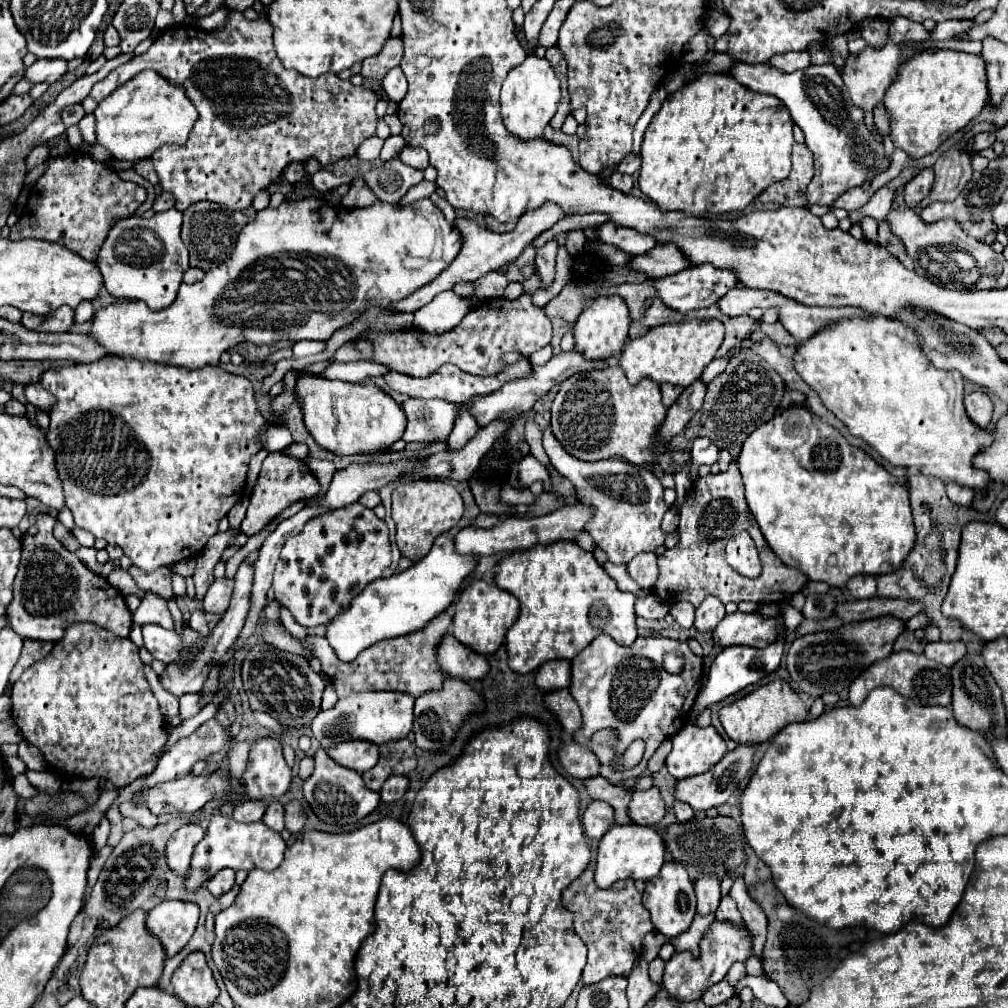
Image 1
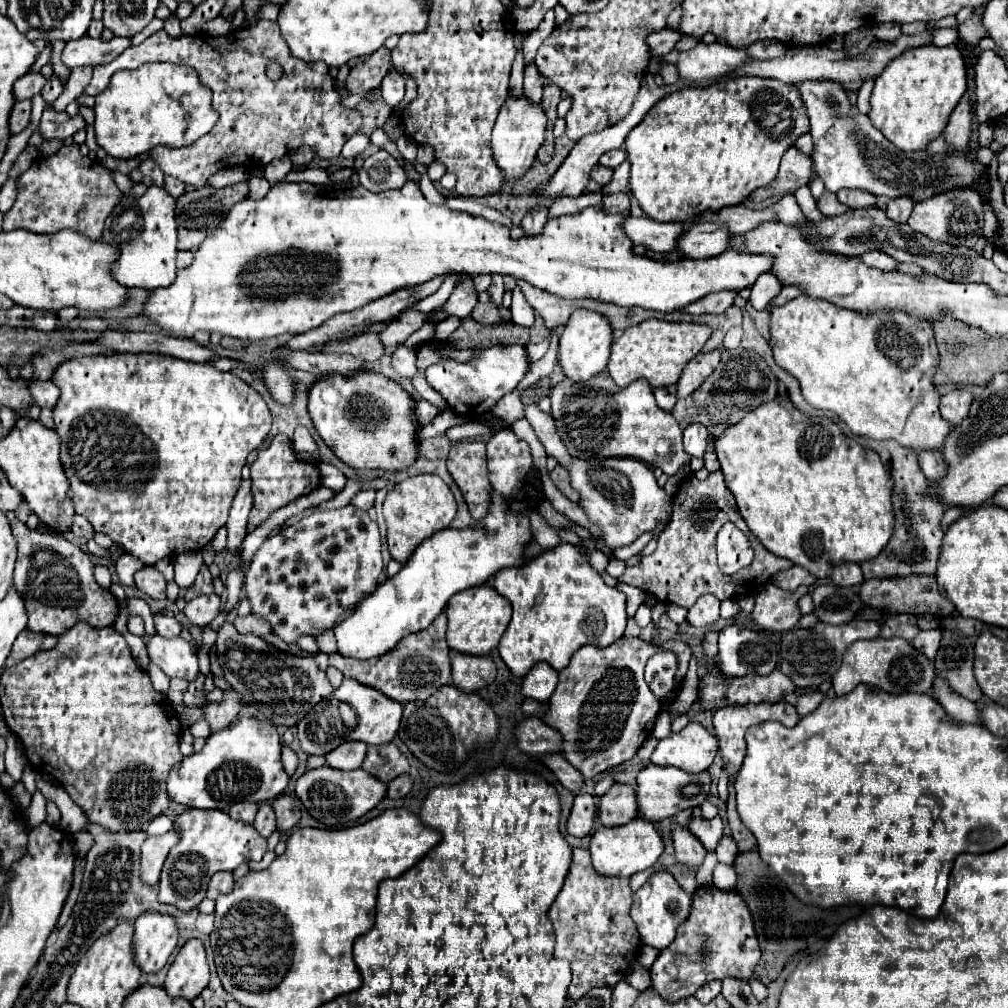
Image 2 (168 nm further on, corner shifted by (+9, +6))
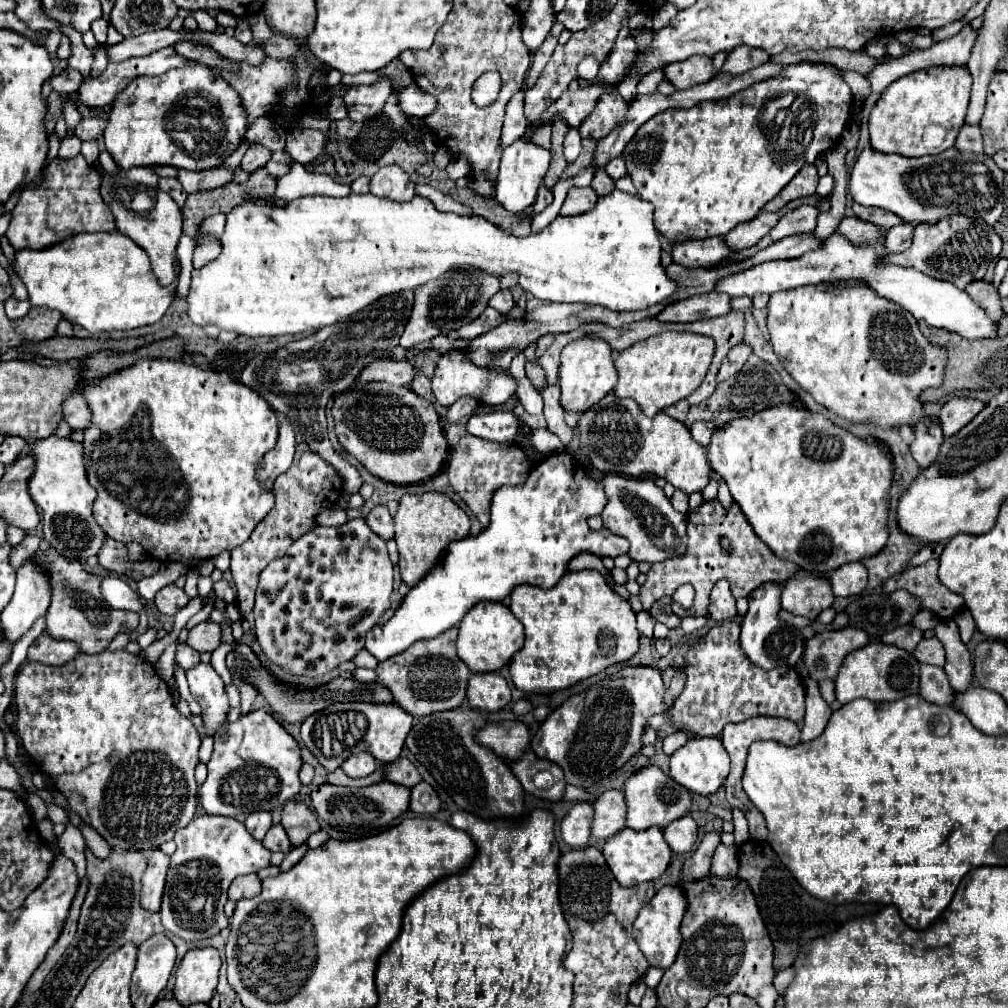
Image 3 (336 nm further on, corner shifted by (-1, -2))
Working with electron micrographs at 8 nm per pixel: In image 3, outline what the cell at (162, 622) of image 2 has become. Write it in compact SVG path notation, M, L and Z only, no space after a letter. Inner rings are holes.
M176 643L176 663L184 669L184 671L188 671L188 669L192 669L192 667L196 667L198 663L200 663L200 653L196 653L194 649L188 649L188 645L186 643Z

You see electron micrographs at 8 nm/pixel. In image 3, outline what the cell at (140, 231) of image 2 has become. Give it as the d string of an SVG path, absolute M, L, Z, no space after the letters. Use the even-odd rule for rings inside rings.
M98 165L98 173L102 177L100 195L102 201L112 209L116 229L146 249L156 279L162 285L170 285L178 277L174 267L174 255L178 239L182 235L180 207L172 197L168 197L168 193L164 193L158 187L158 175L150 167L132 167L132 169L118 169L116 173L106 173L102 165Z

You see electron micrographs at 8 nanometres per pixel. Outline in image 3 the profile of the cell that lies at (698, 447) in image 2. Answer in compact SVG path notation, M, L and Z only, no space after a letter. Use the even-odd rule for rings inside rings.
M694 421L692 425L690 425L690 433L692 433L692 437L700 443L700 445L708 445L708 441L710 441L710 437L712 437L712 433L714 433L714 425L712 425L712 421Z

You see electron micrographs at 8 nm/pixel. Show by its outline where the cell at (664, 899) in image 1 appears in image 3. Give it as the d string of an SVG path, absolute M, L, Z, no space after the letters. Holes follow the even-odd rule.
M670 885L662 887L648 901L648 905L644 905L640 909L640 913L634 921L634 937L636 937L636 943L638 943L640 951L644 953L650 967L668 969L672 965L672 961L676 959L676 953L682 943L682 935L680 935L682 917L684 917L684 893L676 887L670 887Z

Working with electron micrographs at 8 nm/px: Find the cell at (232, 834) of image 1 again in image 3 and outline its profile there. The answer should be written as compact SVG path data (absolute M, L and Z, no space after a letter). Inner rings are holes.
M202 815L194 817L190 825L176 831L176 851L170 857L164 897L162 897L162 925L180 939L206 941L230 927L224 915L230 883L248 873L258 873L270 865L270 851L262 847L234 817Z

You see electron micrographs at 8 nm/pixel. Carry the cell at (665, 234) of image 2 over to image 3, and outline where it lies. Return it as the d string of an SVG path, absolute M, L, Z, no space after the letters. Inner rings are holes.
M724 237L710 239L690 239L684 243L674 243L672 259L682 267L714 267L730 259L734 251L726 245Z

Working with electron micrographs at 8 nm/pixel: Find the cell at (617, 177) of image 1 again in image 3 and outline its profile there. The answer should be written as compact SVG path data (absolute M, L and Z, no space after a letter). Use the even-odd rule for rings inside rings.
M600 169L594 179L592 179L592 189L596 191L596 195L608 195L614 189L614 181L608 177L608 173L604 173L604 169Z

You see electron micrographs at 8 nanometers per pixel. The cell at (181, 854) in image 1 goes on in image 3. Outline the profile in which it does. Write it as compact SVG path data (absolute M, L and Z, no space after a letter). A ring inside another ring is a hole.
M154 849L148 859L148 867L142 875L142 893L140 893L140 905L148 911L160 911L168 861L170 857L160 849Z

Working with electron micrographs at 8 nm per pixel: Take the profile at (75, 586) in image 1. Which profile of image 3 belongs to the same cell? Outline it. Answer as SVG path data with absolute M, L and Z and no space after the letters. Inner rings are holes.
M54 549L36 553L36 557L40 557L40 561L48 565L48 569L52 569L52 603L46 613L46 631L52 637L76 641L82 653L94 655L102 653L110 645L110 641L122 631L122 627L128 627L128 631L138 627L138 613L112 609L100 593L102 577L84 571L80 561L68 561L60 557Z

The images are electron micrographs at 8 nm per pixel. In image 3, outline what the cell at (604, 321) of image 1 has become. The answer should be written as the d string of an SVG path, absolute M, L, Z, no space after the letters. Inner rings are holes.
M584 337L580 341L574 341L572 345L566 345L562 349L560 357L560 405L564 411L584 413L590 407L594 407L602 397L606 397L618 381L618 373L614 369L612 361L612 349L604 345L602 341Z

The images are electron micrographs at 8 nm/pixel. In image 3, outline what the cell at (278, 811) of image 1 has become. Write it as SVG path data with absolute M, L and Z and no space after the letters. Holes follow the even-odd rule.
M274 825L274 827L266 833L262 845L264 845L268 851L282 851L282 853L288 853L290 847L292 847L290 841L288 841L288 835L284 833L284 827L282 827L282 825Z

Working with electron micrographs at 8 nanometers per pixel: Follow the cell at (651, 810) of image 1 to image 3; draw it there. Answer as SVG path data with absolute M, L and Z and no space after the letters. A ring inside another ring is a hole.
M604 791L594 801L594 819L592 835L598 839L608 839L614 833L624 829L624 793L622 791Z

